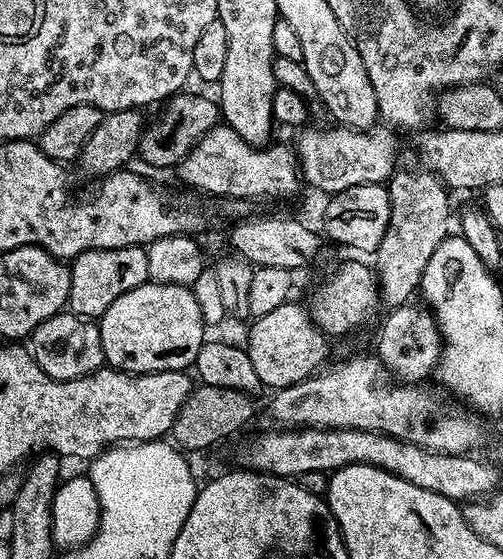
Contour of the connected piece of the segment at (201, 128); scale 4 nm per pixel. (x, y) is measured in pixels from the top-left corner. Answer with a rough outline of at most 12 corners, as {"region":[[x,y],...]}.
{"region":[[207,95],[171,96],[139,138],[138,158],[178,168],[220,126]]}

